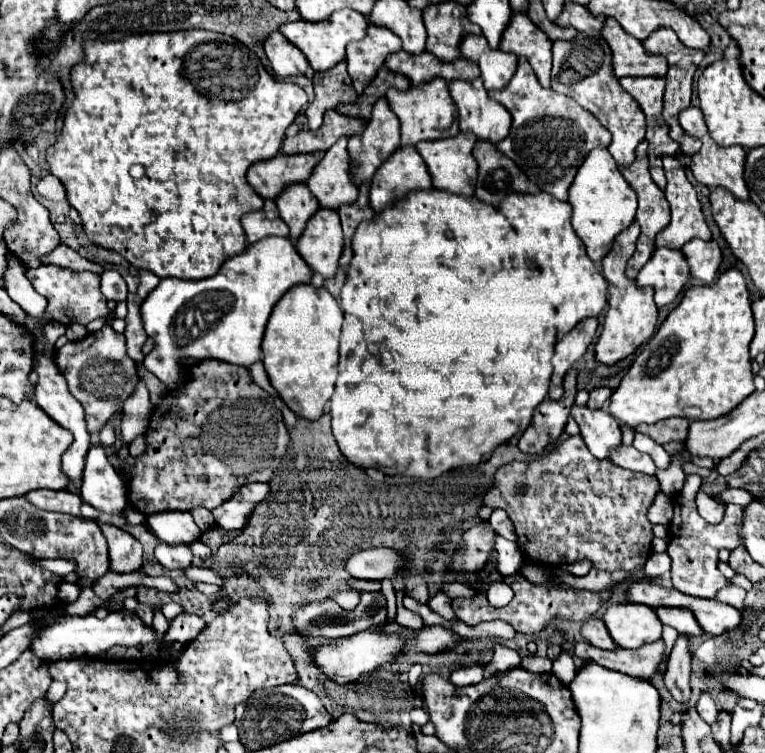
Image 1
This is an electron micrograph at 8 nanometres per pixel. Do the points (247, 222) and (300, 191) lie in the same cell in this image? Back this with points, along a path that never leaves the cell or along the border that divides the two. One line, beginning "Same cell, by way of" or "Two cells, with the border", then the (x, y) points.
Two cells, with the border (275, 200), (280, 217), (286, 222), (286, 225), (289, 227), (288, 238)

